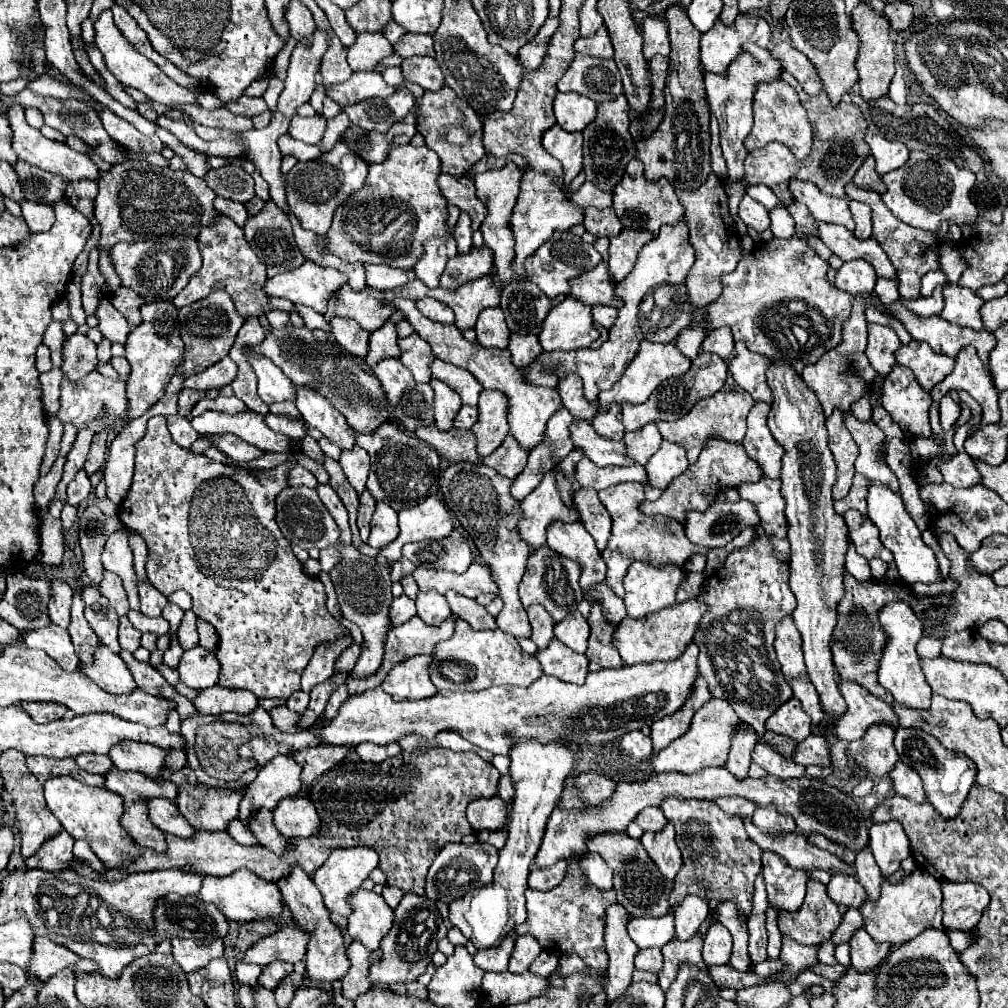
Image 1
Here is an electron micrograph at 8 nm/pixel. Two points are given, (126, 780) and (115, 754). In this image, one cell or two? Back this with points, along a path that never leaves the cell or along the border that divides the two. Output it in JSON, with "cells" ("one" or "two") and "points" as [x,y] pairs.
{"cells":"two","points":[[113,768],[120,769],[120,771],[139,771],[146,775],[146,777],[151,777],[158,785],[163,785],[163,774],[169,769]]}

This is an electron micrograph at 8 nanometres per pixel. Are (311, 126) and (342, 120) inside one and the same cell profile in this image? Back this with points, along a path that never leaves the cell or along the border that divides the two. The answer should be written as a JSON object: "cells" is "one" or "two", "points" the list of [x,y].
{"cells":"two","points":[[318,146],[318,143],[322,141],[324,133],[326,132],[327,120]]}

